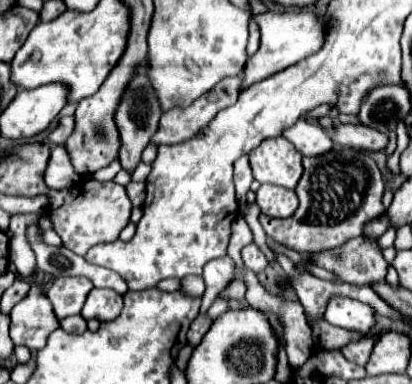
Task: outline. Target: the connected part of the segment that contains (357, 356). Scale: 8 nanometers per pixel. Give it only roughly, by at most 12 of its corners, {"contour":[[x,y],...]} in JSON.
{"contour":[[362,336],[342,348],[344,358],[364,366],[374,340]]}

